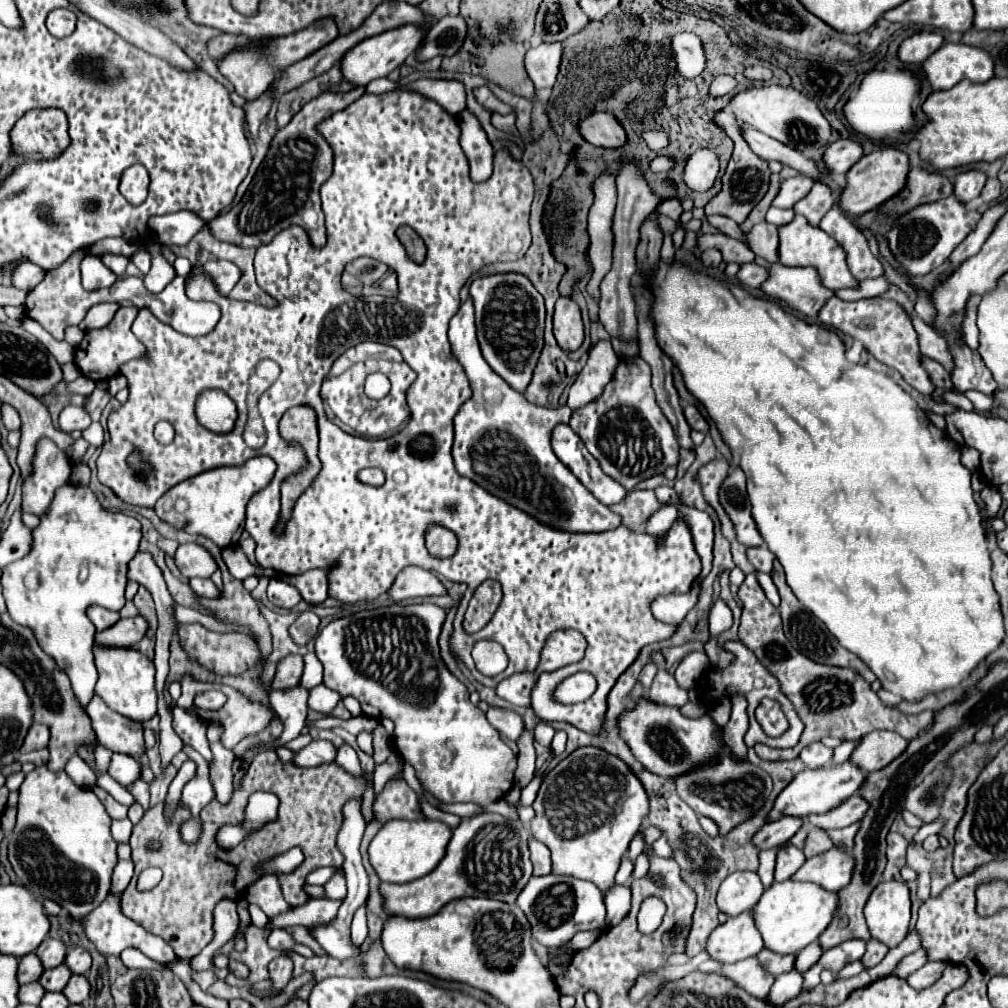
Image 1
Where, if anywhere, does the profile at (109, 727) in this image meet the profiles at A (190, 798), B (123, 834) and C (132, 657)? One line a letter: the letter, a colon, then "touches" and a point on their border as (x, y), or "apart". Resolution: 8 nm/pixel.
A: apart
B: apart
C: touches (116, 712)

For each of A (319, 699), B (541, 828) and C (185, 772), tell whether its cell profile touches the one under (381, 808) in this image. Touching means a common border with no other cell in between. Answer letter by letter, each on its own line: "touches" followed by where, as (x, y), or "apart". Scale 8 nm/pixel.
A: apart
B: apart
C: apart

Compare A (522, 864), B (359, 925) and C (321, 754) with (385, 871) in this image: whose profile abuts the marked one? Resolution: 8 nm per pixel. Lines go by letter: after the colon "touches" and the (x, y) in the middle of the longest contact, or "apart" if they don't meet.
A: touches (429, 872)
B: apart
C: apart

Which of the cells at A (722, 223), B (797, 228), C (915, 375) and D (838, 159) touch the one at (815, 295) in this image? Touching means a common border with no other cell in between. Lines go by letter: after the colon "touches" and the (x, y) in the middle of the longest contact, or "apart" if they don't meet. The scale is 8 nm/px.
A: apart
B: touches (806, 267)
C: touches (824, 305)
D: apart

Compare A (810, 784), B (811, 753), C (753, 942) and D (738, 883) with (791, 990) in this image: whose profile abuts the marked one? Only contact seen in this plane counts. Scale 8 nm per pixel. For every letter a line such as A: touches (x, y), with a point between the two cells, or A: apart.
A: apart
B: apart
C: apart
D: apart

